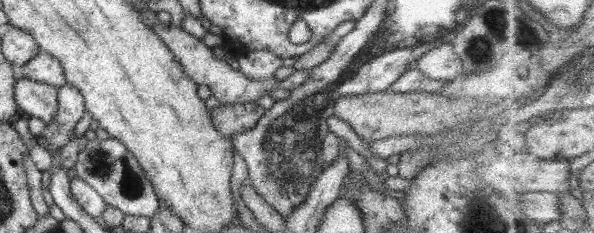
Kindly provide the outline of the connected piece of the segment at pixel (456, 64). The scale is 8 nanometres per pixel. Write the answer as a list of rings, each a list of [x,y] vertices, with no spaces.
[[[446,42],[438,48],[425,52],[418,60],[418,64],[416,68],[432,80],[452,80],[466,71],[462,60],[454,52],[452,43]]]

